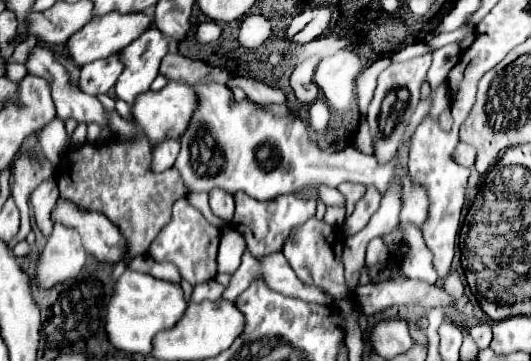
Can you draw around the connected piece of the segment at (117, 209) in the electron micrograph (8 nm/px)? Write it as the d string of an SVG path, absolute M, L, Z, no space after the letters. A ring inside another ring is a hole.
M139 133L139 137L129 141L129 143L121 143L121 141L115 141L115 139L111 139L111 141L103 143L103 145L85 143L83 147L75 147L73 151L69 151L67 157L59 163L59 167L57 167L59 195L63 199L73 201L77 207L81 207L85 211L105 213L107 219L111 223L115 223L121 229L121 233L125 235L131 255L135 255L135 257L145 255L149 245L151 245L151 241L157 237L157 233L169 221L173 203L179 197L185 197L189 193L185 189L185 185L181 181L181 175L177 173L175 167L167 169L163 173L151 173L149 163L151 163L151 143L145 139L143 133Z

